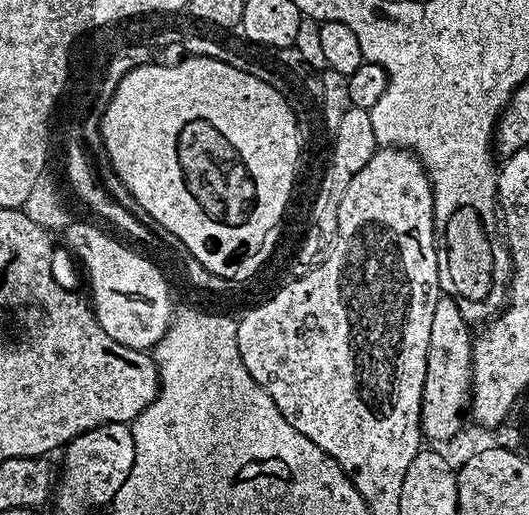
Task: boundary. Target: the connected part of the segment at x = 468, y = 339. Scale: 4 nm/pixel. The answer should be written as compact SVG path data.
M439 297L436 312L432 315L432 333L428 335L428 368L424 372L422 397L422 432L434 442L450 442L462 430L462 417L467 417L470 405L470 373L472 372L472 333L466 327L466 318L458 307L457 297Z

